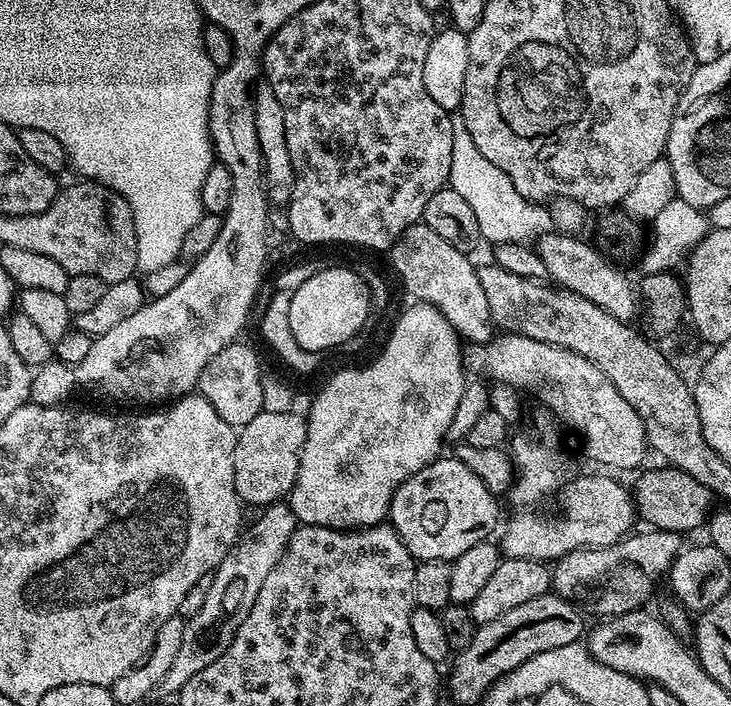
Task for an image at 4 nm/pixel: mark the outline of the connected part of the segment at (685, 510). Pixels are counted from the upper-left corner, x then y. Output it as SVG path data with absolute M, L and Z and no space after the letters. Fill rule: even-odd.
M671 466L652 468L649 472L641 471L634 487L634 503L641 521L645 520L647 527L661 532L679 532L687 534L695 528L703 529L707 525L708 517L714 511L714 497L712 491L702 482L690 478L682 470Z

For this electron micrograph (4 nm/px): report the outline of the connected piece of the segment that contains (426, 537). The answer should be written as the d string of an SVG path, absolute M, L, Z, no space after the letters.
M438 458L414 474L392 496L390 523L402 538L412 559L457 560L470 546L489 539L500 516L497 497L492 495L475 474L454 458Z

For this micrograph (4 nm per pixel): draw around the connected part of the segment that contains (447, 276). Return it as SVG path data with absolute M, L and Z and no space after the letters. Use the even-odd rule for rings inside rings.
M417 222L408 227L403 235L396 240L390 249L392 264L407 292L419 303L434 305L440 313L455 327L465 341L485 344L494 335L494 326L491 322L486 294L483 293L482 284L478 281L477 267L472 264L472 259L467 253L454 248L446 242L436 231L423 222Z

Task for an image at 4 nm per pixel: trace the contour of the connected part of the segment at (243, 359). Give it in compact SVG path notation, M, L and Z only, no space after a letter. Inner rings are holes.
M237 342L226 346L226 350L218 350L218 354L214 354L214 358L210 358L210 362L206 362L206 370L202 370L200 375L198 392L199 395L206 398L206 402L210 402L210 406L214 406L214 410L218 410L219 416L226 418L228 424L239 430L250 422L250 418L254 418L259 412L264 411L262 386L265 379L265 373L260 373L260 360L256 357L255 350L248 344Z

